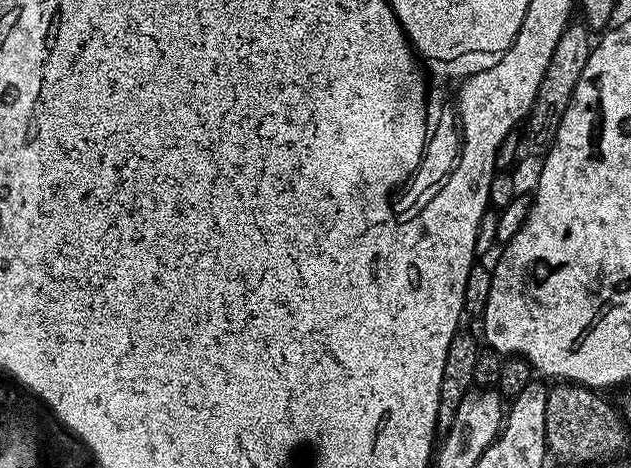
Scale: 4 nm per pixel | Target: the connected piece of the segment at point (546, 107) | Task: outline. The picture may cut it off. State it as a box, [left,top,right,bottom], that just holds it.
[523,23,591,147]

